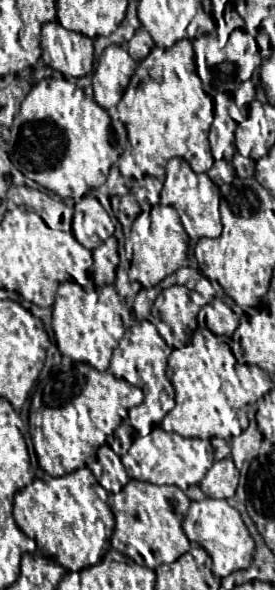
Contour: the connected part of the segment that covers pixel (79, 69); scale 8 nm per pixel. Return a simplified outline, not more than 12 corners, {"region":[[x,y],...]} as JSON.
{"region":[[43,25],[43,61],[65,77],[93,71],[93,41]]}

